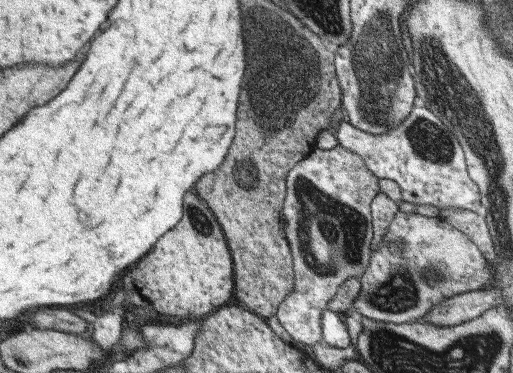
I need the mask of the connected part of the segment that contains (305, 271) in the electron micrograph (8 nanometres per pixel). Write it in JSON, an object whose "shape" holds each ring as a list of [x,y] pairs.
{"shape":[[[336,145],[328,150],[311,150],[304,159],[296,161],[286,171],[285,188],[282,216],[285,238],[292,256],[294,287],[278,305],[275,316],[292,340],[311,347],[322,342],[320,313],[326,309],[326,303],[335,295],[338,286],[350,277],[360,280],[360,275],[367,270],[372,240],[370,201],[379,192],[378,178],[371,174],[354,152]]]}

